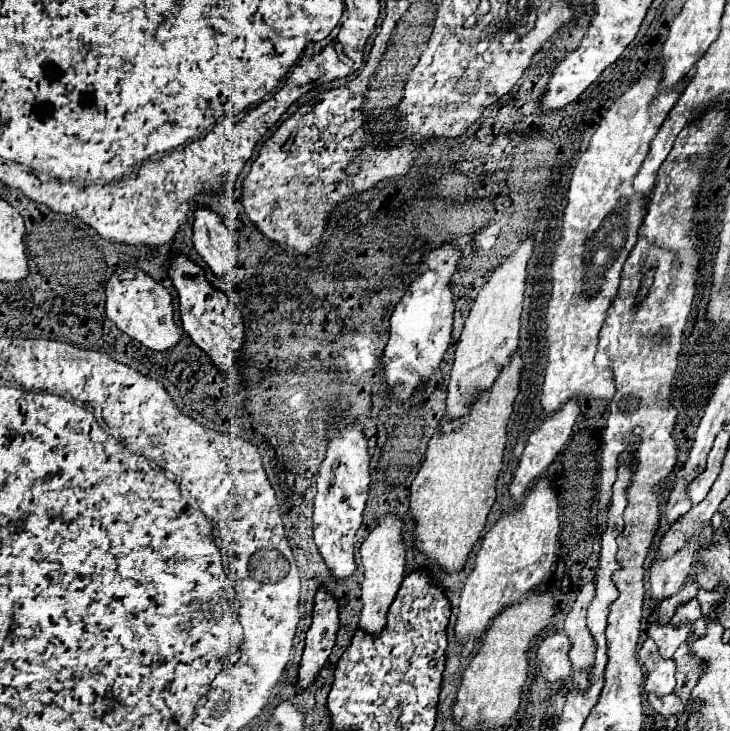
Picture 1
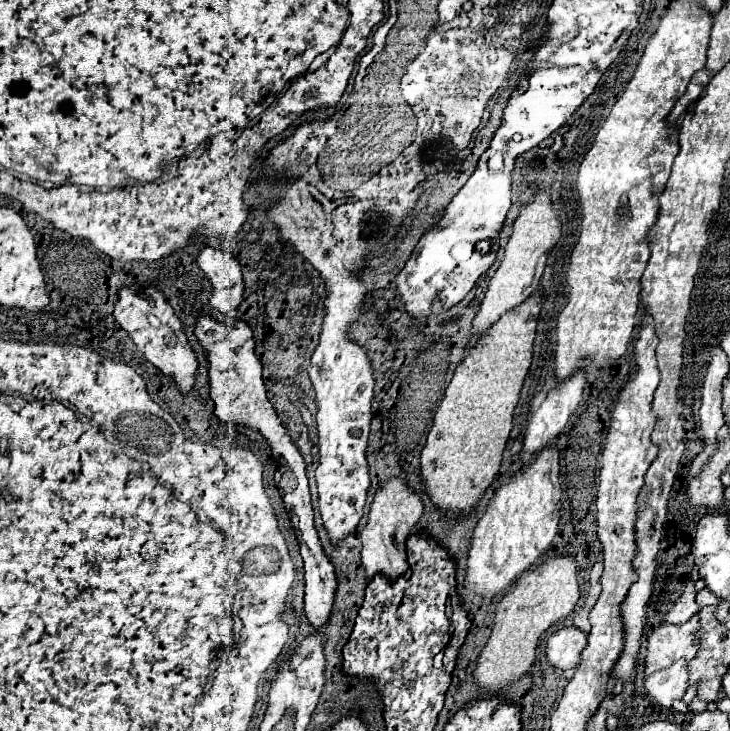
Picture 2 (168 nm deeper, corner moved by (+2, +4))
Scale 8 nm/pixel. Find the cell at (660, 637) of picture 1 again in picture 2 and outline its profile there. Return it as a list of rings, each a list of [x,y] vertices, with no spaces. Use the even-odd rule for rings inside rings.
[[[687,582],[681,596],[673,602],[671,610],[663,614],[663,624],[675,624],[675,626],[685,624],[697,612],[699,612],[699,606],[695,604],[695,588],[693,588],[693,582]]]

